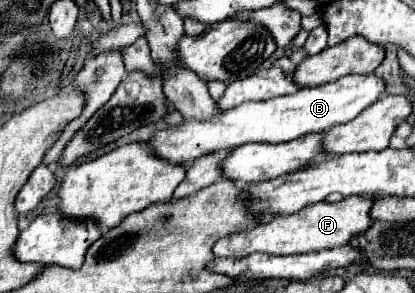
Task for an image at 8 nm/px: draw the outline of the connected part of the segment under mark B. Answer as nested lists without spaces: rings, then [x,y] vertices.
[[[350,74],[342,76],[336,82],[322,84],[316,88],[302,88],[290,96],[278,96],[262,102],[244,102],[232,110],[226,110],[206,122],[190,120],[178,128],[164,128],[150,138],[150,148],[156,156],[166,158],[176,164],[194,162],[198,156],[204,156],[222,148],[236,148],[248,142],[290,142],[294,138],[326,132],[338,124],[350,122],[366,106],[374,104],[386,90],[386,80],[372,74]]]

